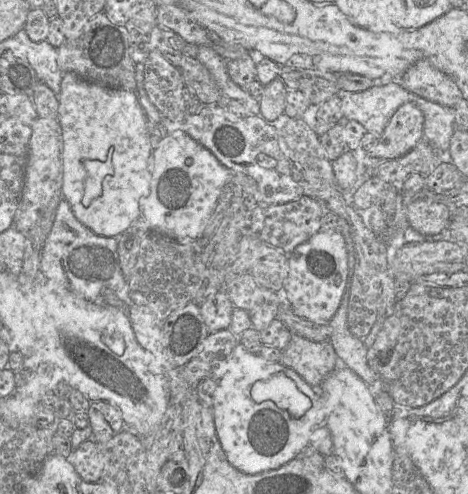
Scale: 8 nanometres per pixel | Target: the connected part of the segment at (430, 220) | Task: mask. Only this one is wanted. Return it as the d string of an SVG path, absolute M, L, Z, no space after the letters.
M416 200L405 206L409 227L423 236L433 236L447 229L451 206L440 202Z

